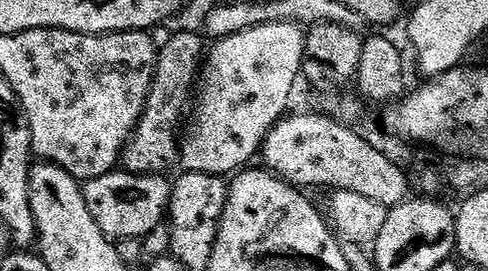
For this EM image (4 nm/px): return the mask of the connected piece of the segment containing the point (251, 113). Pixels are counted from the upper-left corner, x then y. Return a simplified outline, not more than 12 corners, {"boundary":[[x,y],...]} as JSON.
{"boundary":[[263,23],[208,50],[184,172],[230,176],[288,114],[306,32]]}

